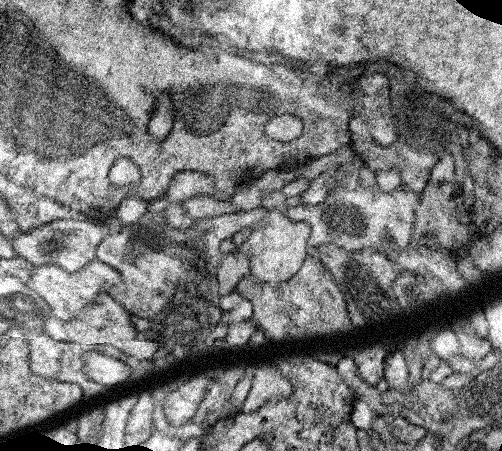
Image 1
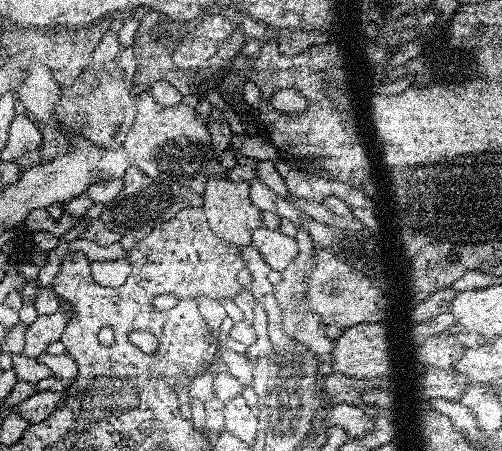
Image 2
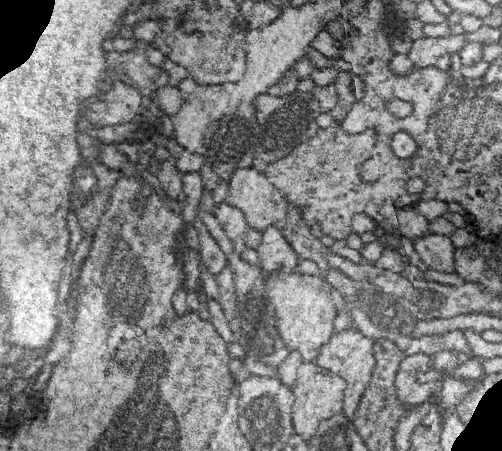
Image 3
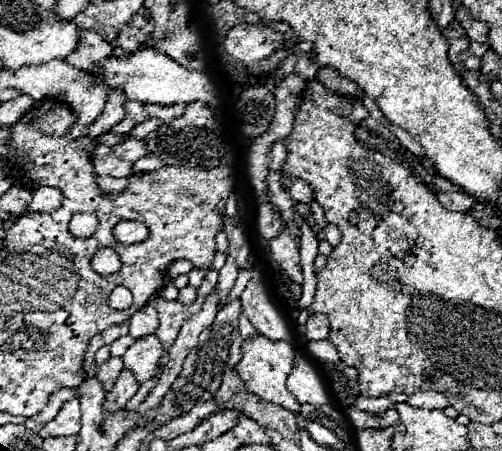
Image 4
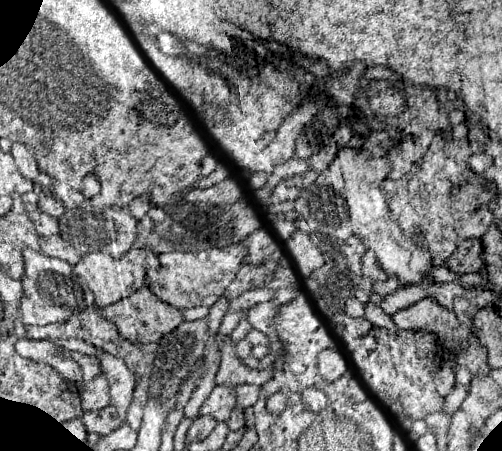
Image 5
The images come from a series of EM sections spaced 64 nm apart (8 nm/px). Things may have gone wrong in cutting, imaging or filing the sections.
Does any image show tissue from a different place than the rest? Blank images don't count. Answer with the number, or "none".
none

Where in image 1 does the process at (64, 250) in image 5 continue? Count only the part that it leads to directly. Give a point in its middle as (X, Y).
(17, 267)

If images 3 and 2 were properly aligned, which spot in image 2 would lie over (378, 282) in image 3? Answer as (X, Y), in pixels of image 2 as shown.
(265, 352)

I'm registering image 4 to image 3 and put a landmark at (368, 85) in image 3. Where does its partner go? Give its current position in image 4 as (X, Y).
(87, 194)

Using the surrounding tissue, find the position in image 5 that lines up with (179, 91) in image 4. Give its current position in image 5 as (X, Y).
(387, 251)

